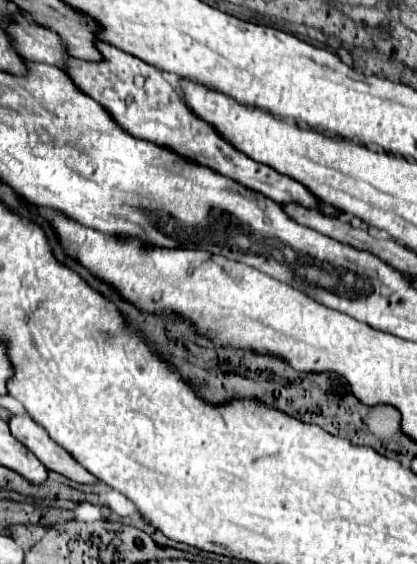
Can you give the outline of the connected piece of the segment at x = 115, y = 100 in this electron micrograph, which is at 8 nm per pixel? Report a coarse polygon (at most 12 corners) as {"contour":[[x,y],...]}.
{"contour":[[101,42],[69,76],[127,132],[281,204],[321,204],[185,104],[177,76]]}

